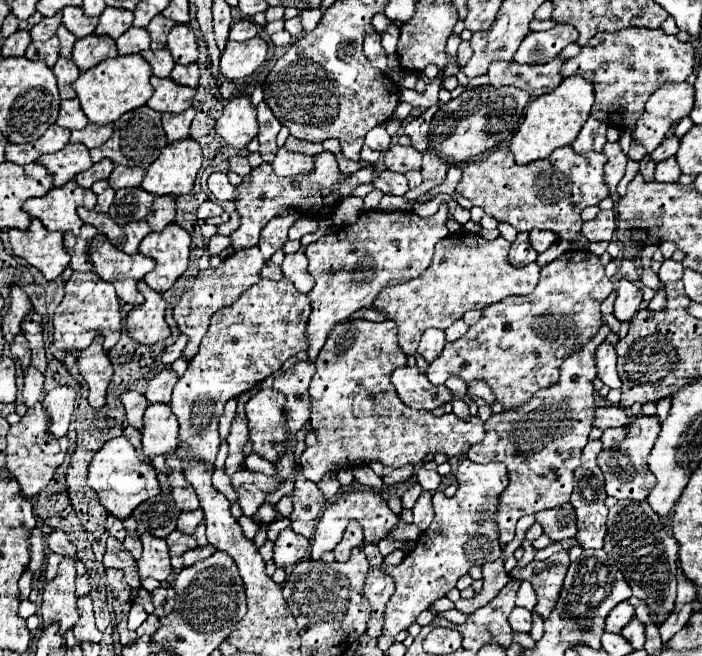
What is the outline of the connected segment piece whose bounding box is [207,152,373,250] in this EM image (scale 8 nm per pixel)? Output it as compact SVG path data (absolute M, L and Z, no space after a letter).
M323 152L323 154L315 156L315 170L311 174L299 174L295 178L279 178L273 172L271 164L261 164L259 168L251 170L251 174L247 174L239 186L231 186L227 174L222 172L213 172L207 180L207 186L217 200L233 200L237 204L237 212L241 216L241 226L237 232L231 234L231 238L233 238L233 248L243 250L243 248L257 244L259 232L267 226L267 222L271 218L281 214L281 210L297 208L301 214L307 214L313 218L327 218L327 216L331 216L333 208L345 196L351 194L353 188L357 188L359 184L365 184L365 182L373 182L373 170L361 170L361 172L345 178L337 168L335 156L331 152Z

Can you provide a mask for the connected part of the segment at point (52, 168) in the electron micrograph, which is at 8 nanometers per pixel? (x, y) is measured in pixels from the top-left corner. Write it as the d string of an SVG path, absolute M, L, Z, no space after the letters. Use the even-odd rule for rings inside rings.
M71 142L59 152L41 156L39 164L45 166L47 172L53 176L53 186L63 186L69 180L73 180L79 172L85 172L87 168L93 166L89 148Z

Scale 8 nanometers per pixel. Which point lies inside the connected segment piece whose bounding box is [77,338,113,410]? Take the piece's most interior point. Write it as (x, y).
(94, 365)

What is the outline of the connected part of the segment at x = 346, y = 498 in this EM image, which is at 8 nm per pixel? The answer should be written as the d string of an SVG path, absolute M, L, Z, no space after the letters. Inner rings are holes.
M361 490L361 492L345 492L341 494L341 498L327 506L327 510L323 512L317 528L315 528L315 536L313 536L313 546L311 546L311 558L319 560L323 552L333 550L343 536L343 530L347 526L347 520L357 520L361 524L364 532L363 544L377 544L379 540L387 538L387 534L397 526L399 516L387 506L387 502L383 500L383 496L379 492L373 490Z

